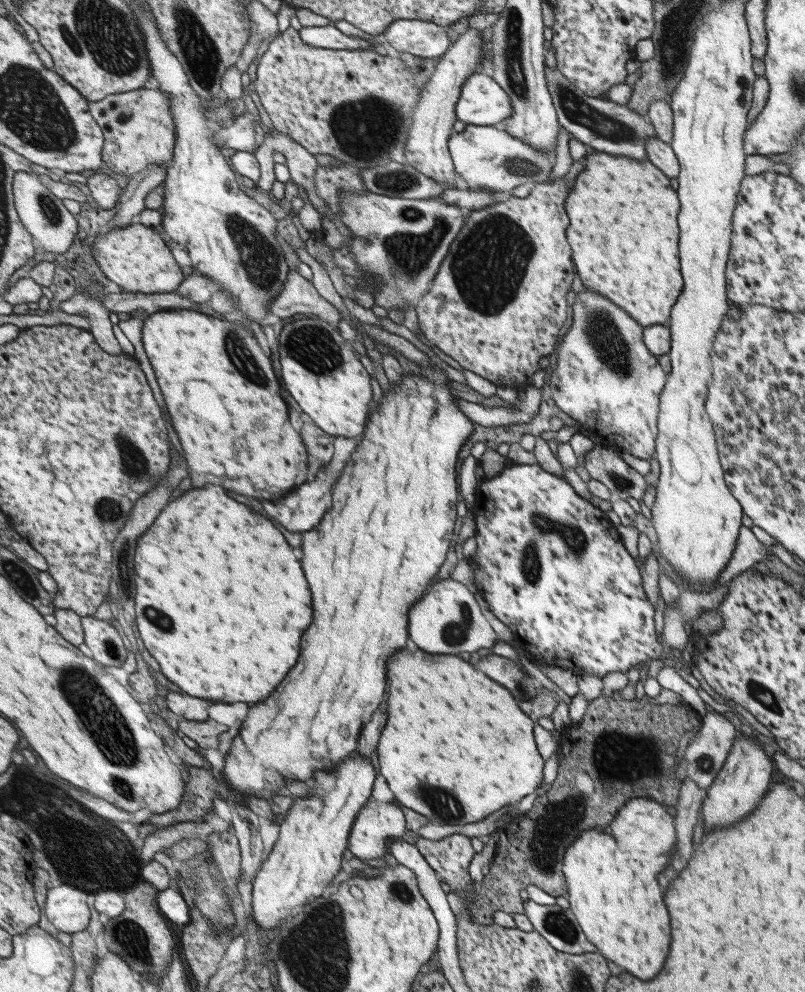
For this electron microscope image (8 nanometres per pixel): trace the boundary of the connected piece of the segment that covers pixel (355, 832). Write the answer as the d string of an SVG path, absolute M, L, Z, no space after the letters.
M391 801L371 803L361 808L350 833L349 850L355 858L381 858L391 841L399 840L405 829L403 814Z

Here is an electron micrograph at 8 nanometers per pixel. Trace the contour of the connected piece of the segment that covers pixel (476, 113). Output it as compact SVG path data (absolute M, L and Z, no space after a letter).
M473 72L461 86L454 114L466 125L499 126L512 117L511 97L489 76Z

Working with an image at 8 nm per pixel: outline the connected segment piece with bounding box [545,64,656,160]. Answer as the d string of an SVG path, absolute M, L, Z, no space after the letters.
M546 64L545 75L548 78L548 90L552 94L553 107L557 108L561 126L573 136L574 140L604 154L637 160L647 157L647 140L656 137L656 131L645 116L625 105L582 94L560 74L557 68L550 69Z

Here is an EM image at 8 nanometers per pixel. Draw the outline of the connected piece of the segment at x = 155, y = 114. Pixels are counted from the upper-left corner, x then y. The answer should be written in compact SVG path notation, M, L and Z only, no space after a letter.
M145 88L133 90L132 92L113 94L99 102L91 102L90 112L104 130L104 162L113 172L130 178L147 169L147 166L153 163L173 160L178 139L176 122L172 114L172 100L167 92L160 88L157 90Z

